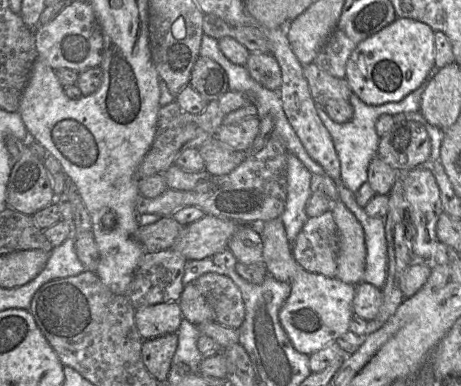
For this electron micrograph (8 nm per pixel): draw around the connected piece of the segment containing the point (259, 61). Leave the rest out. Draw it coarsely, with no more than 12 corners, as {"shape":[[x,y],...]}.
{"shape":[[252,52],[246,63],[251,77],[266,89],[282,84],[271,53]]}

